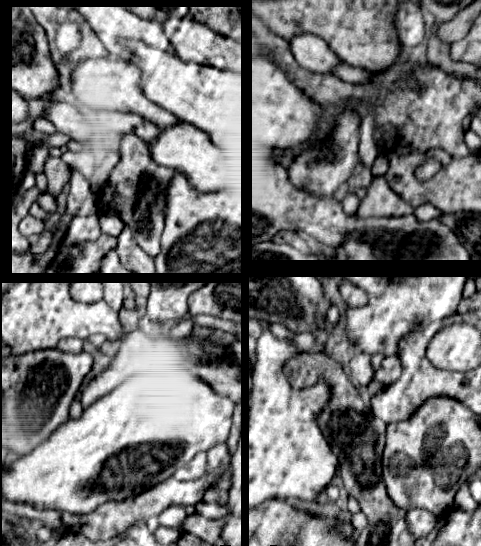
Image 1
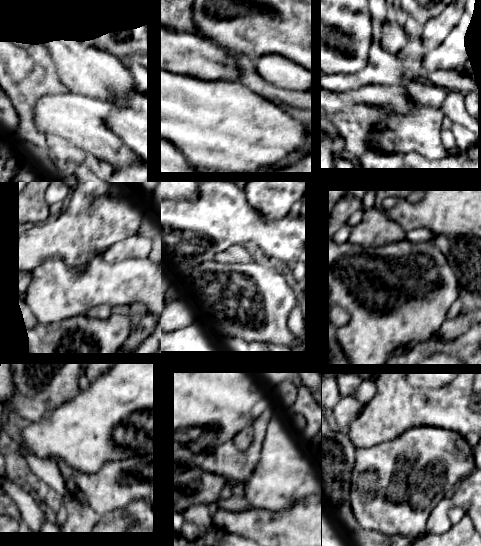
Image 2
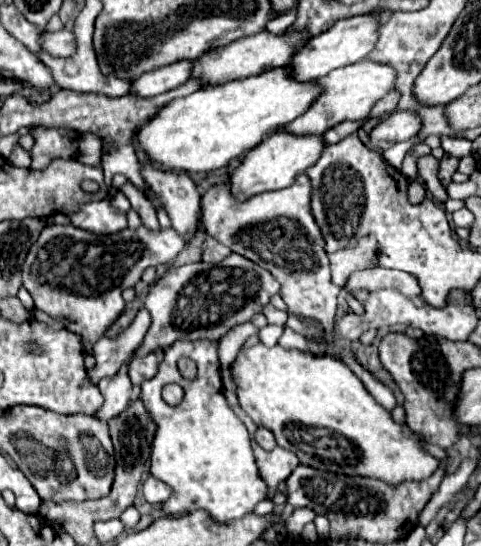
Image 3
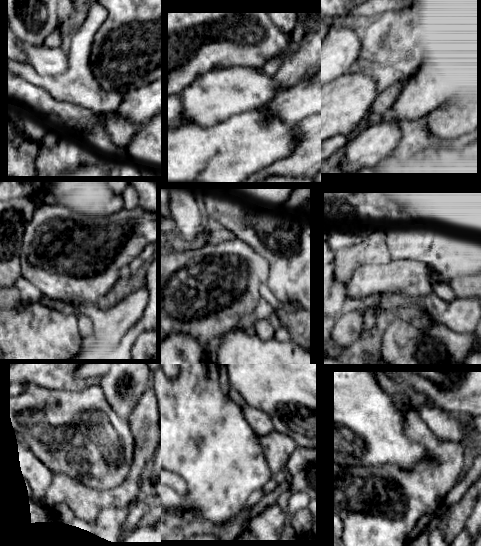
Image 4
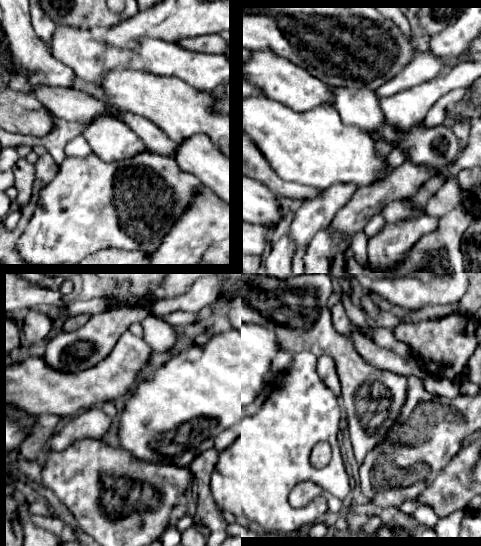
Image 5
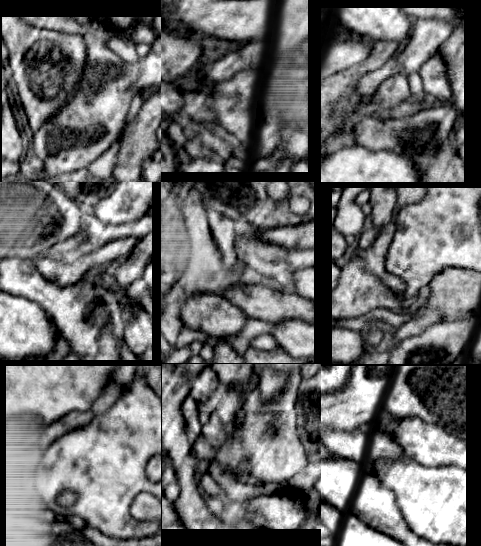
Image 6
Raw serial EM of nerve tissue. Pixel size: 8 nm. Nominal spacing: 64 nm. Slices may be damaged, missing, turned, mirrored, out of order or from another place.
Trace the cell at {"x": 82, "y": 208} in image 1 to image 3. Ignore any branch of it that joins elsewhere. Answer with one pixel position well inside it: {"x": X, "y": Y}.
{"x": 416, "y": 191}

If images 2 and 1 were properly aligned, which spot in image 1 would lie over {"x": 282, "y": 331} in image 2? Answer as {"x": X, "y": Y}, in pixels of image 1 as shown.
{"x": 327, "y": 331}

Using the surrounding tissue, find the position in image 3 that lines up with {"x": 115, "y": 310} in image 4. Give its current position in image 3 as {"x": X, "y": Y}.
{"x": 115, "y": 334}

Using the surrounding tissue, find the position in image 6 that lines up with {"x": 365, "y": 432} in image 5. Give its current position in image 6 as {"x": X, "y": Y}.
{"x": 36, "y": 91}

